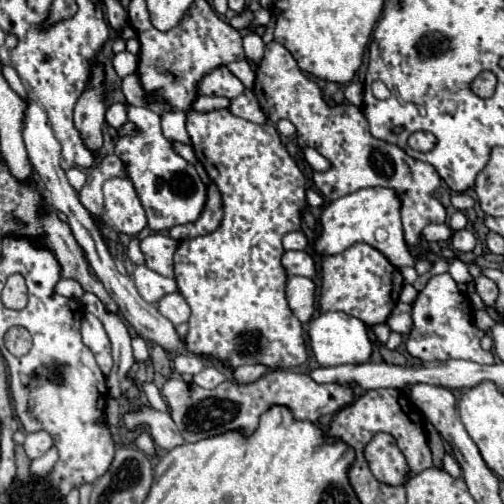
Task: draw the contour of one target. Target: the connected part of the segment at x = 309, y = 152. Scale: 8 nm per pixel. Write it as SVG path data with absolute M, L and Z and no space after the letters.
M306 149L306 161L312 165L314 171L328 171L330 169L330 161L324 159L322 155L318 155L314 149Z

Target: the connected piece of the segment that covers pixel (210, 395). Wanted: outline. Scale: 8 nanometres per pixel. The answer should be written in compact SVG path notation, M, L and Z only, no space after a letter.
M266 371L258 381L240 385L234 381L224 381L214 389L202 389L196 383L186 383L182 379L168 379L162 387L162 395L170 407L170 417L174 419L184 441L194 443L210 435L220 435L228 429L240 429L246 435L258 427L260 415L272 405L288 405L296 419L318 421L324 415L334 415L342 407L356 401L356 393L348 383L322 383L318 385L308 373L292 371Z

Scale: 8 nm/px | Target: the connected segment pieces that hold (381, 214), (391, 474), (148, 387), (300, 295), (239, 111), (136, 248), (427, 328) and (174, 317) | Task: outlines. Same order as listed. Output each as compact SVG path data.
M366 187L328 203L320 217L320 233L314 239L314 249L322 255L336 255L354 243L368 243L388 257L394 267L414 265L414 257L406 249L402 219L400 219L400 197L388 187Z
M376 433L364 447L364 459L372 475L386 485L404 485L410 473L404 453L398 449L396 439L388 433Z
M142 383L140 387L144 387L146 399L152 407L158 407L158 411L168 411L168 407L166 407L166 403L164 403L164 399L162 399L162 395L154 383Z
M290 277L286 295L294 315L308 323L316 311L316 283L308 277Z
M246 89L246 93L232 99L230 111L242 119L252 121L252 123L266 123L266 115L262 113L262 109L260 109L260 105L250 89Z
M132 239L130 245L128 245L128 257L134 265L142 265L144 263L144 255L140 251L140 241L138 239Z
M440 273L430 277L426 287L420 291L418 299L412 303L414 329L408 335L408 353L420 361L442 361L442 359L468 359L474 363L492 365L494 357L490 351L480 347L480 339L486 335L476 325L472 325L472 303L450 277L450 273Z
M178 291L164 295L164 297L158 301L158 311L160 311L164 317L168 317L174 325L186 323L188 317L190 317L190 307L188 307L186 299L184 299Z

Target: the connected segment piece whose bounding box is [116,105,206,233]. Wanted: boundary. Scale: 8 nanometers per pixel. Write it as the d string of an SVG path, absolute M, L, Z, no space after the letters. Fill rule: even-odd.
M128 107L128 119L134 121L140 129L140 135L136 137L120 137L118 143L116 143L116 155L124 161L124 171L126 171L126 177L130 177L136 193L138 193L138 199L146 211L146 217L148 217L148 227L150 231L168 231L174 227L174 221L178 225L182 223L192 223L200 217L202 209L204 209L204 203L206 203L206 187L204 183L200 181L194 165L190 165L186 159L182 159L180 155L174 153L170 141L162 135L162 129L160 129L160 115L154 113L154 111L148 111L146 107Z

